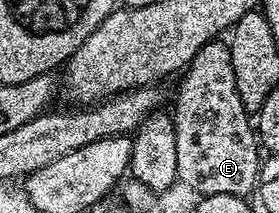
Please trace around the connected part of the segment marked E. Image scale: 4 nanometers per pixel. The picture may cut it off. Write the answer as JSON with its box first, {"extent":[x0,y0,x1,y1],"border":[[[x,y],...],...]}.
{"extent":[171,38,262,196],"border":[[[215,38],[202,45],[184,68],[182,78],[176,113],[171,116],[177,137],[177,180],[193,192],[200,191],[201,196],[251,196],[258,186],[262,151],[250,112],[238,97],[227,42]]]}

